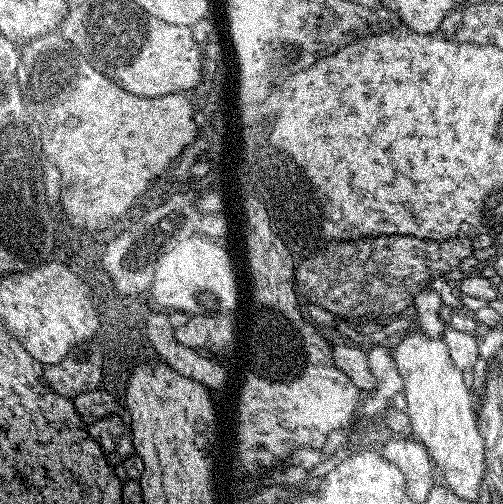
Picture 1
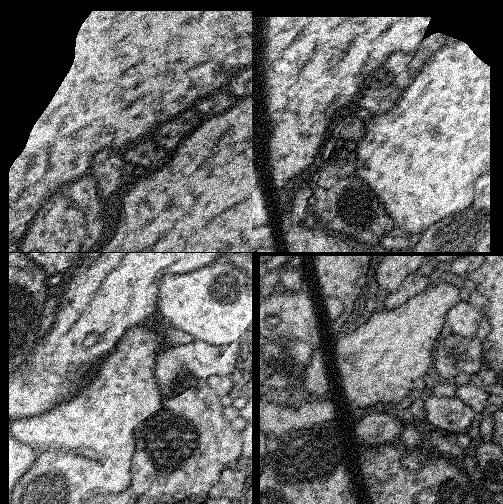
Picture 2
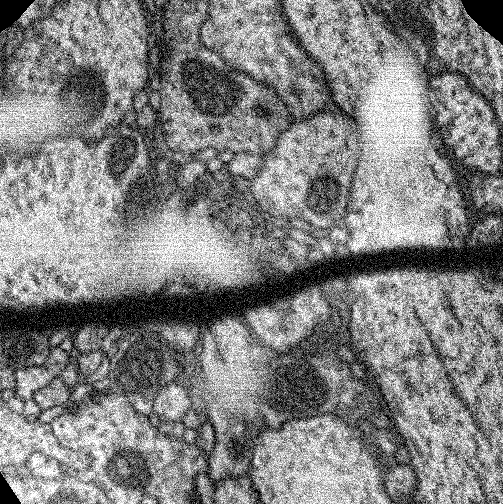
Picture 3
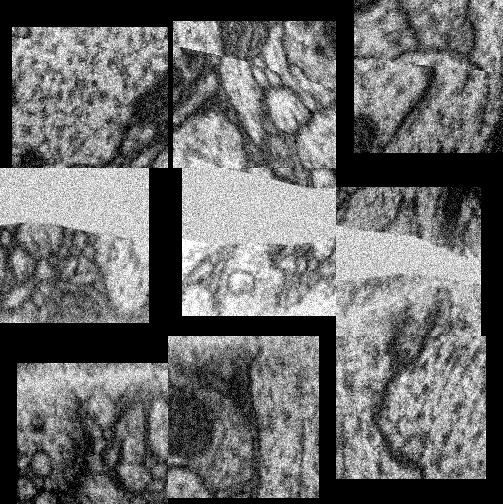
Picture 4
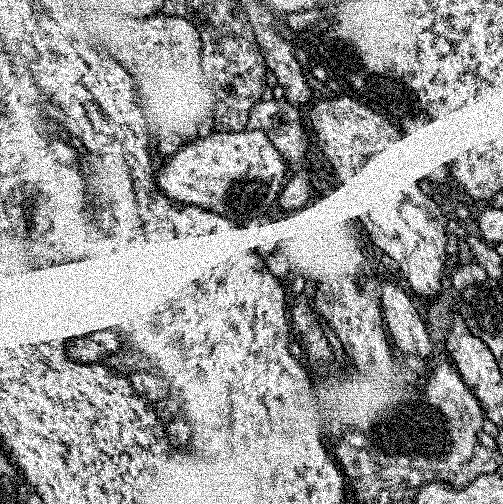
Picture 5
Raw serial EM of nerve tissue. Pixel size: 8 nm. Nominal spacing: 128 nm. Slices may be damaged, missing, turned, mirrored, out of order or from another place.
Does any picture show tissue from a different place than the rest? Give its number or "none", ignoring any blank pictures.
none

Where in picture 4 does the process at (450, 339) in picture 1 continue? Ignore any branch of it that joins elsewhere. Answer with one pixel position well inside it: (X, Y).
(102, 410)

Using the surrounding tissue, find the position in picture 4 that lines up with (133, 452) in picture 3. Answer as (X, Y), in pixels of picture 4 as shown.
(51, 418)

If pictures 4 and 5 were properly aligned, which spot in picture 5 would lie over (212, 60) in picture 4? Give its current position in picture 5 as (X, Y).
(323, 89)

